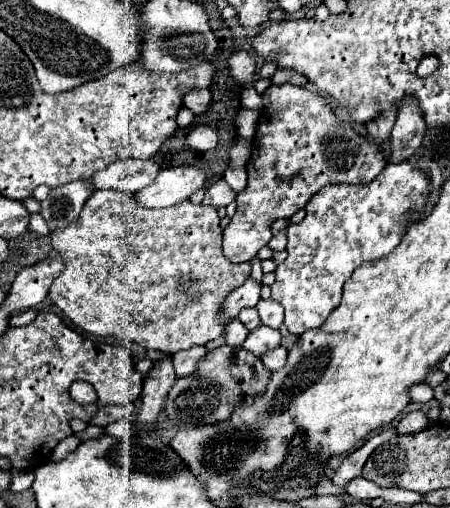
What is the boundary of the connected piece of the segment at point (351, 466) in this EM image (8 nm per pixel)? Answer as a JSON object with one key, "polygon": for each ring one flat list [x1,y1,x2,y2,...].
{"polygon":[[383,431,383,433,375,435,375,437,371,437,369,441,365,441,363,447,359,447,357,451,353,451,351,455,347,455,347,457,343,459,343,463,341,463,341,467,335,471,333,483,339,485,339,487,347,487,347,483,349,483,351,479,355,479,355,477,361,475,361,469,363,469,367,457,375,451,375,447,379,447,381,441,387,441,387,439,391,439,393,435,395,435,395,431]]}

